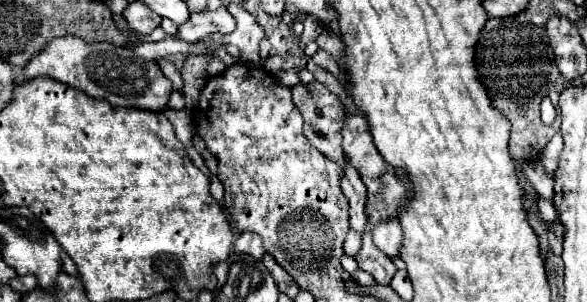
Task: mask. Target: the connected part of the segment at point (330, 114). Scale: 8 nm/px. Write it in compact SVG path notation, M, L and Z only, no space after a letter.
M313 81L313 83L307 83L307 85L305 85L305 83L299 83L299 85L295 85L295 87L291 89L291 93L293 93L293 101L295 101L297 109L301 111L303 119L305 119L305 137L307 137L323 155L331 157L331 161L335 161L339 167L345 167L349 161L347 161L347 157L345 157L345 153L343 153L343 147L341 147L343 137L341 137L341 133L339 133L339 127L345 123L347 113L345 113L345 107L343 107L341 99L339 99L335 93L331 93L331 91L329 91L323 83L319 83L319 81Z

